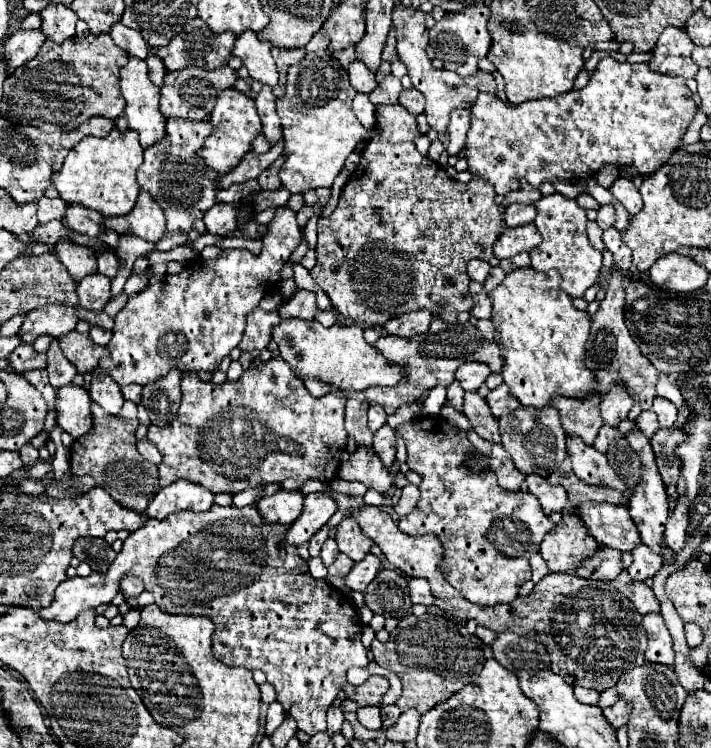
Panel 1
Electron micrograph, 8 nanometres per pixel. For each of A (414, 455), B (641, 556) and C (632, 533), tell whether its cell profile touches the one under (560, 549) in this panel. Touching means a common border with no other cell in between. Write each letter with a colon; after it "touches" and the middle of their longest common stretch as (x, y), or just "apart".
A: touches (545, 536)
B: apart
C: touches (585, 526)

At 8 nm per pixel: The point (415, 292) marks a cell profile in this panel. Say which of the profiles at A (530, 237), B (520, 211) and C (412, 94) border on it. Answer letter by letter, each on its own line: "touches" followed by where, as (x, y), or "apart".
A: touches (497, 239)
B: touches (502, 218)
C: touches (407, 110)

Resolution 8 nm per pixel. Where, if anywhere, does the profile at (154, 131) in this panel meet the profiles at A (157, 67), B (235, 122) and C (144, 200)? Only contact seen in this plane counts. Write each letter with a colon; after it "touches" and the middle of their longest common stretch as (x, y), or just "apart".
A: touches (148, 74)
B: apart
C: apart

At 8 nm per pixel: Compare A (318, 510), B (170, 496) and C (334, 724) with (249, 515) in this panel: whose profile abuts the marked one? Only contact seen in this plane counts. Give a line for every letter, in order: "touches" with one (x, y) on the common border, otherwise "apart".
A: touches (283, 538)
B: touches (179, 512)
C: touches (326, 716)

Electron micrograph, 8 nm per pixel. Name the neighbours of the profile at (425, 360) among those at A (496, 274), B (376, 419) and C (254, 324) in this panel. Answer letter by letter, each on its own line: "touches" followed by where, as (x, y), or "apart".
A: apart
B: touches (381, 407)
C: apart

